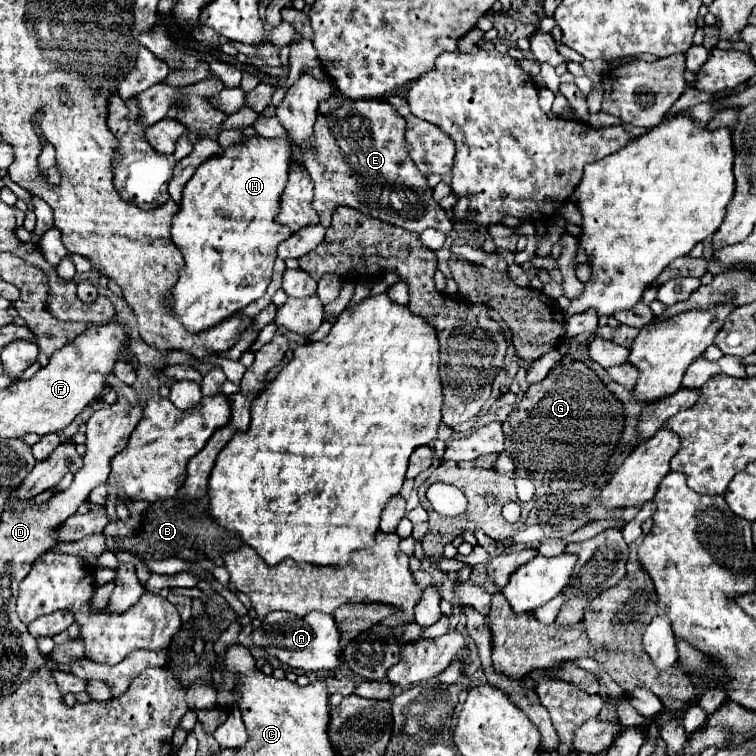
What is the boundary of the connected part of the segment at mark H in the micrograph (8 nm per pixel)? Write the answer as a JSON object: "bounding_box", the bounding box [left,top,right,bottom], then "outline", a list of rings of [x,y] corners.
{"bounding_box":[170,138,292,332],"outline":[[[248,138],[244,144],[226,148],[222,156],[214,156],[200,164],[196,174],[188,180],[180,210],[170,228],[172,242],[186,262],[186,266],[178,272],[178,282],[172,286],[170,310],[188,332],[204,332],[264,296],[272,278],[276,248],[292,234],[288,228],[276,224],[280,196],[288,180],[288,168],[290,144],[286,140]]]}

